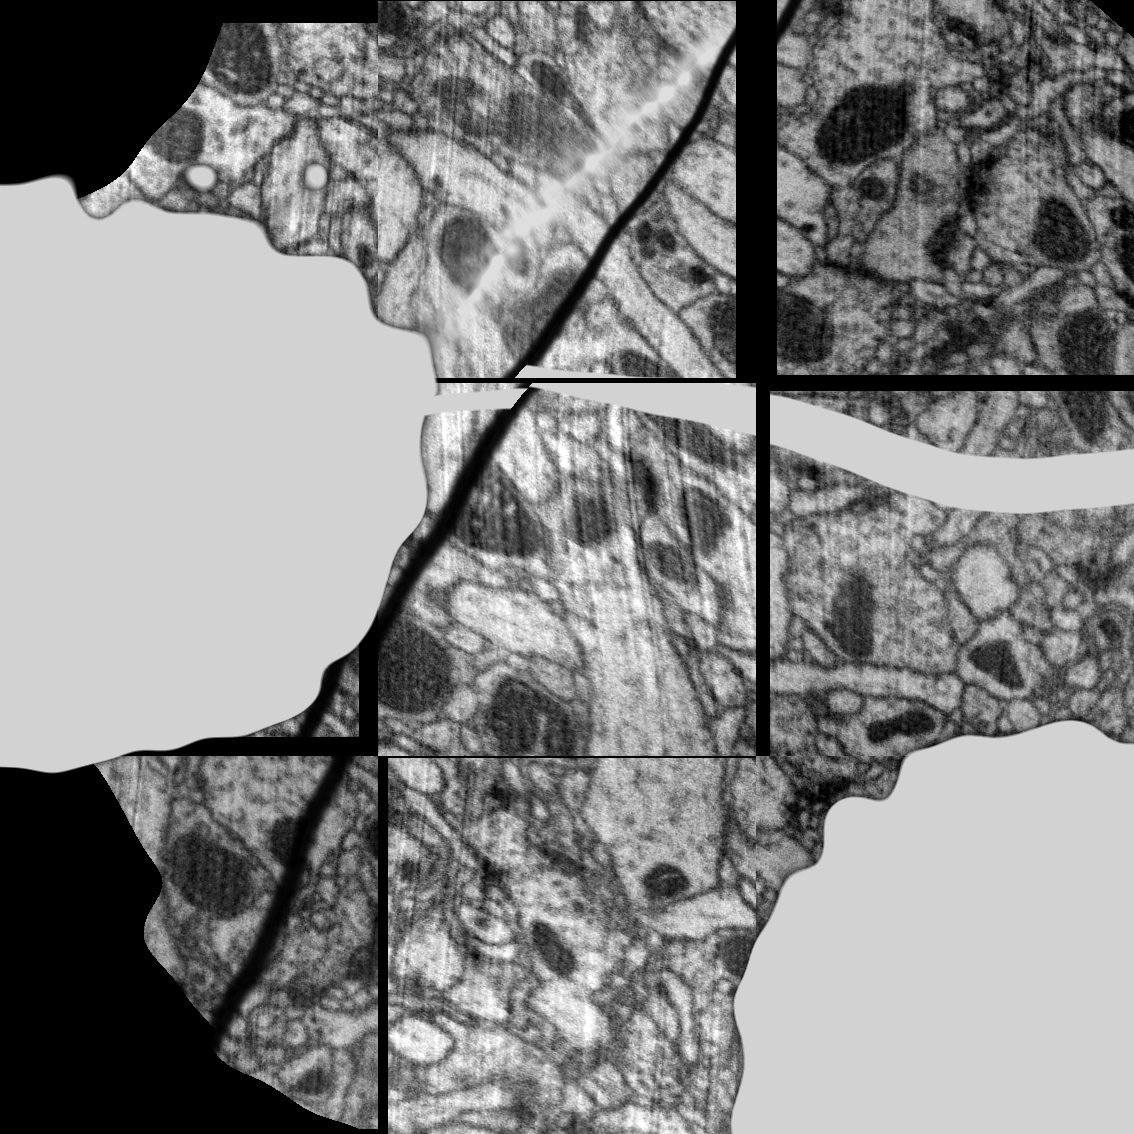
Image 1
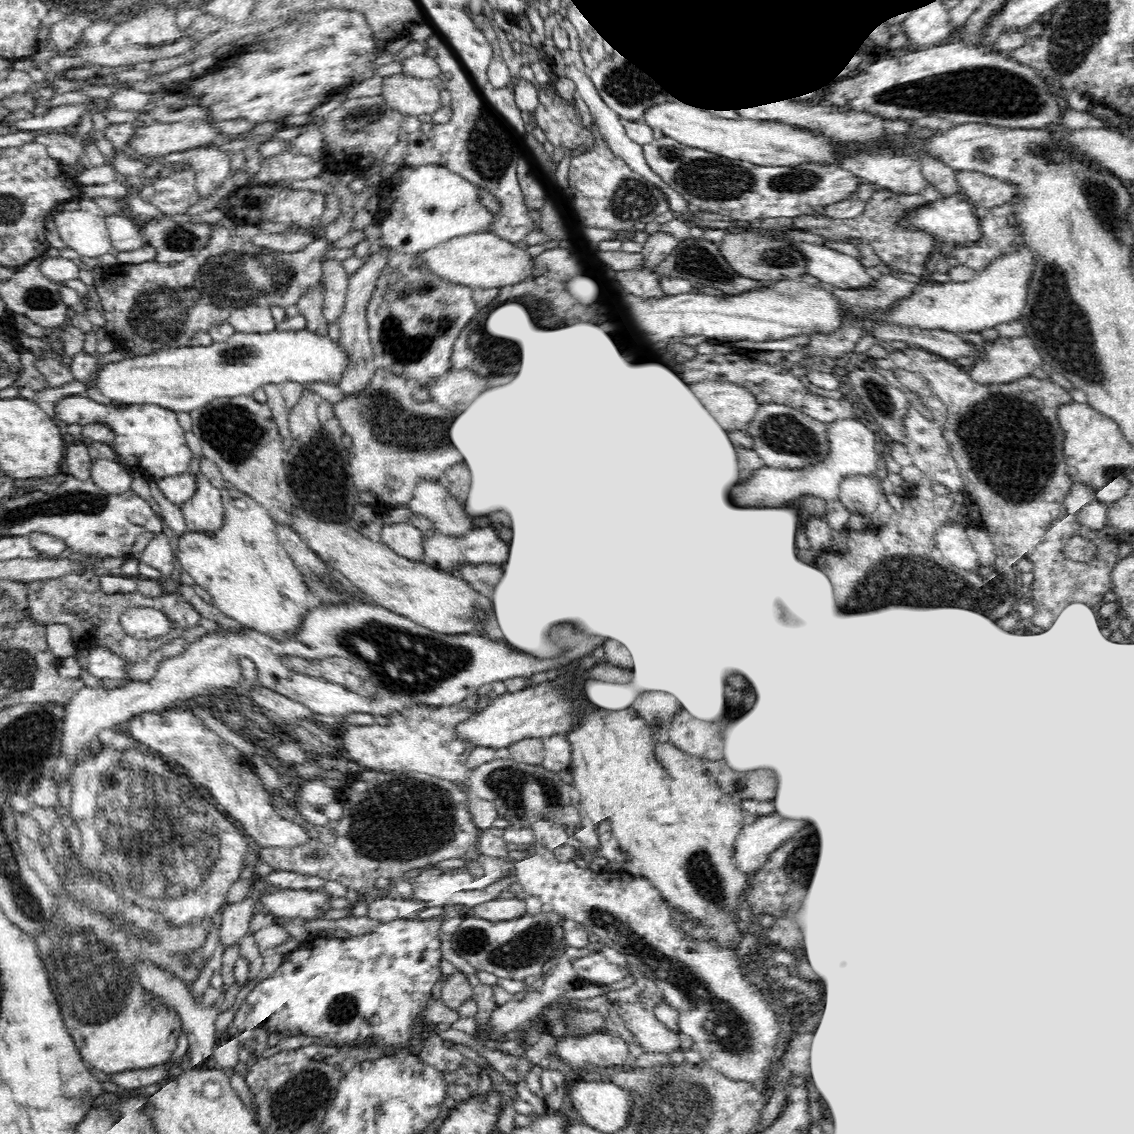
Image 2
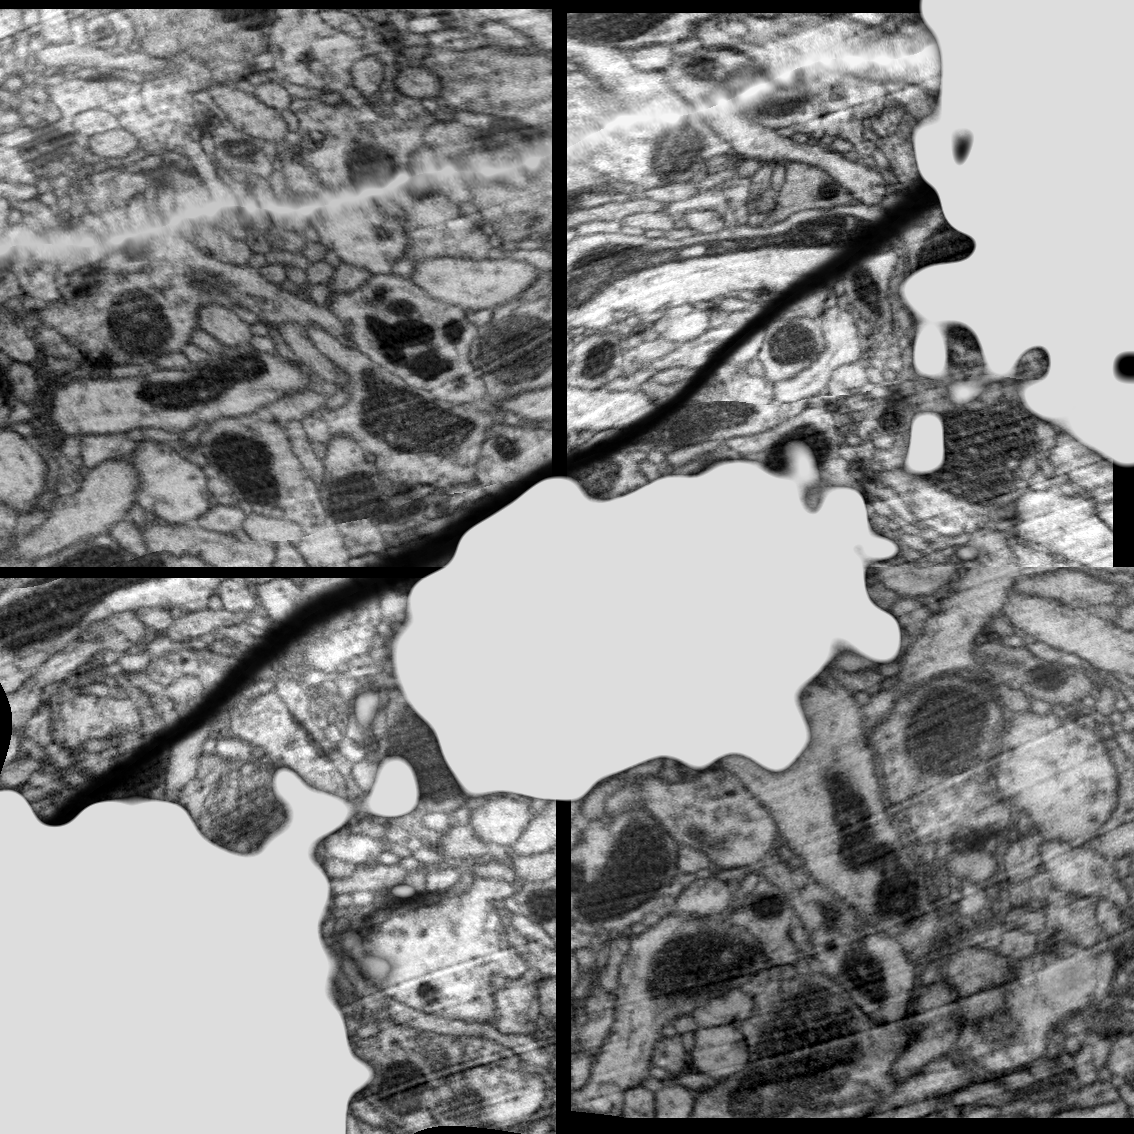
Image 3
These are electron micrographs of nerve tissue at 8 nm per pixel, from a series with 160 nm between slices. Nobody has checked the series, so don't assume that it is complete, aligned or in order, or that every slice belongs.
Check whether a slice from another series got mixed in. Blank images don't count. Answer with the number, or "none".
none

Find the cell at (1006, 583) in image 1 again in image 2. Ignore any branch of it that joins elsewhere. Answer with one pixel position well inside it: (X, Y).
(717, 404)

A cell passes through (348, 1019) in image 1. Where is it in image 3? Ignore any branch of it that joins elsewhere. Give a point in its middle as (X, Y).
(673, 1104)

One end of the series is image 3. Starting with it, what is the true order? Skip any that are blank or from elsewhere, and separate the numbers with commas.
3, 2, 1

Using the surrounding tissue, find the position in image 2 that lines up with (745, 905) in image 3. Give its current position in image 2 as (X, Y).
(629, 979)

